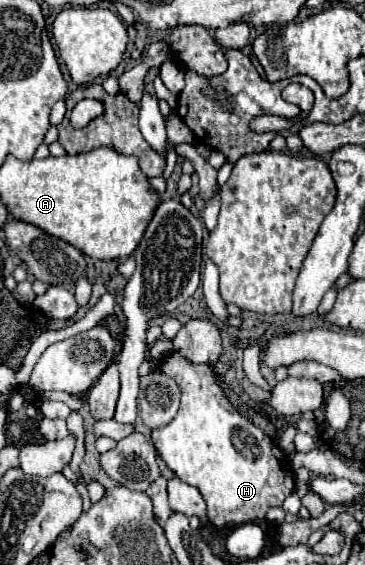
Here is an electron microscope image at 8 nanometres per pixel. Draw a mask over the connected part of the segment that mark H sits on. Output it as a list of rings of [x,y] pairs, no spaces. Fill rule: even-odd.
[[[172,352],[166,360],[160,362],[160,372],[174,378],[182,390],[182,404],[176,414],[176,418],[158,430],[152,430],[152,442],[166,462],[166,466],[186,484],[196,486],[206,502],[208,518],[214,526],[224,528],[228,522],[232,524],[244,524],[244,522],[256,522],[266,516],[266,512],[272,506],[282,506],[284,498],[290,496],[296,488],[294,474],[290,472],[290,464],[282,462],[284,454],[278,450],[278,446],[268,438],[260,428],[256,428],[252,422],[248,422],[244,416],[238,414],[238,410],[228,402],[218,382],[222,380],[212,372],[208,364],[192,364],[190,360],[182,358],[178,352]]]

